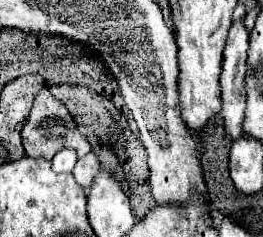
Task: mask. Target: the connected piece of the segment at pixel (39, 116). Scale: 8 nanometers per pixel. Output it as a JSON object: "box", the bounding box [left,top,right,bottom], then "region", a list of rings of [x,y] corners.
{"box":[21,89,91,159],"region":[[[41,89],[39,95],[35,97],[33,101],[33,107],[31,107],[31,113],[29,113],[29,119],[21,131],[21,137],[23,137],[23,147],[25,147],[25,155],[27,157],[43,157],[43,159],[53,159],[53,155],[65,147],[69,149],[75,149],[79,157],[87,155],[91,151],[91,145],[89,141],[79,133],[71,113],[67,111],[67,107],[57,101],[49,89]]]}

